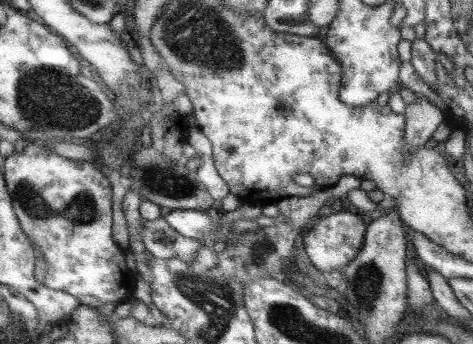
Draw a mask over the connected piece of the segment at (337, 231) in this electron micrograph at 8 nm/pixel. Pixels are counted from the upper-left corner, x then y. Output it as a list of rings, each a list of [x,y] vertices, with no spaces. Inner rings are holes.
[[[354,210],[319,214],[317,223],[307,229],[306,235],[302,238],[303,249],[310,263],[325,275],[336,269],[340,271],[341,267],[345,266],[350,259],[354,259],[354,255],[358,253],[366,226],[361,214]]]

